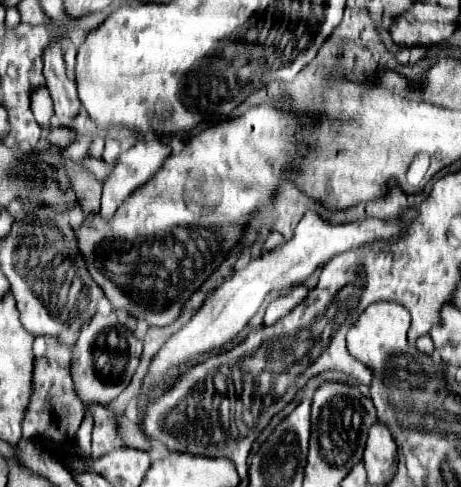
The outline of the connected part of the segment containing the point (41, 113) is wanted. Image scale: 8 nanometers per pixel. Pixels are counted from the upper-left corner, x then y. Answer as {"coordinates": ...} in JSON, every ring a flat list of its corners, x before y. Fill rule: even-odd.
{"coordinates":[[43,87,41,91,35,91,33,93,33,99,31,99,31,111,35,115,35,121,37,125,47,133,51,129,51,117,53,117,53,101,51,101,51,95,49,91]]}

